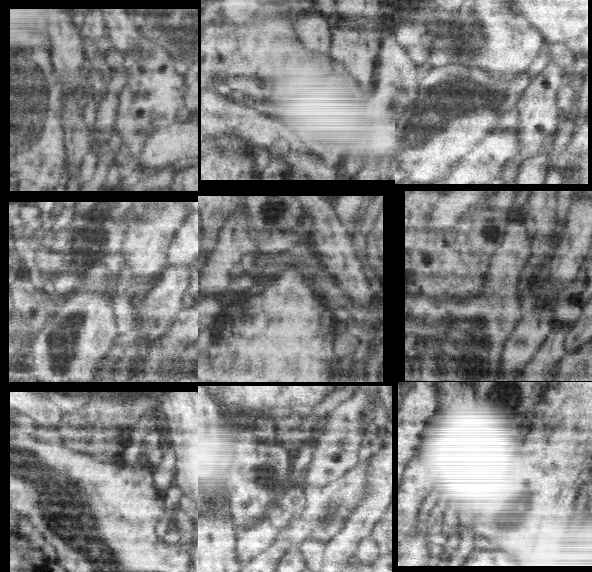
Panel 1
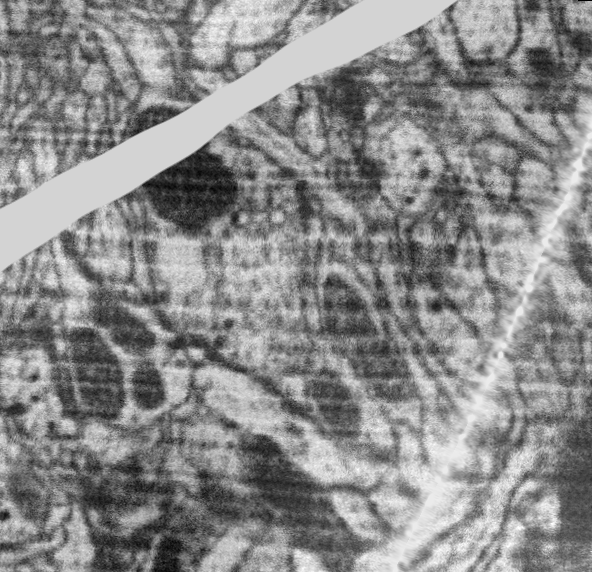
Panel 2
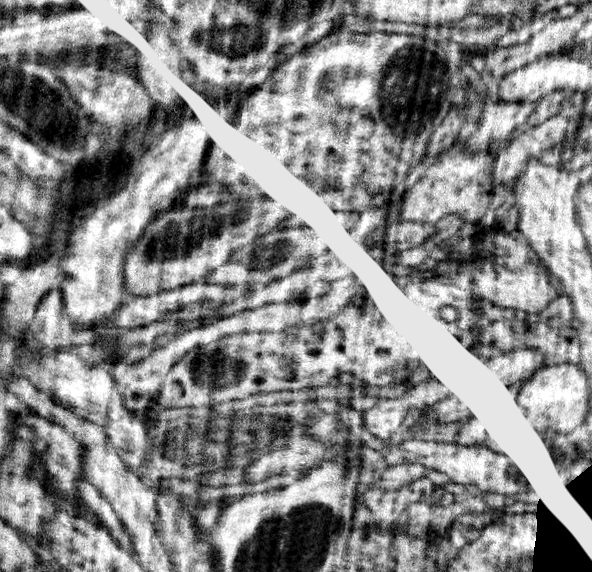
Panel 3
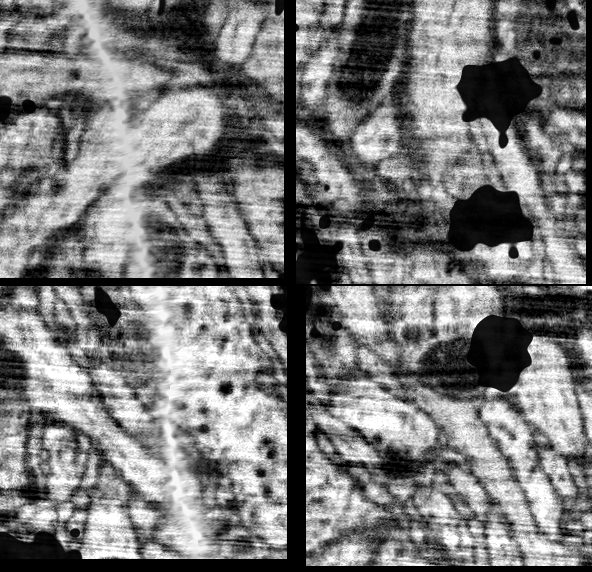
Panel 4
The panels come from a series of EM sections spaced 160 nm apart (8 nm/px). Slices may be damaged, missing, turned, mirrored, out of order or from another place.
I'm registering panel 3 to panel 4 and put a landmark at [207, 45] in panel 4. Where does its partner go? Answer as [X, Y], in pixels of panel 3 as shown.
[19, 281]

